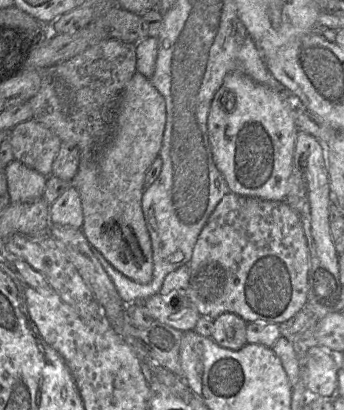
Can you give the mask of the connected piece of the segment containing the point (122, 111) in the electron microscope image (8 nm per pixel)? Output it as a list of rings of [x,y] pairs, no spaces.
[[[136,71],[120,97],[112,136],[94,159],[79,163],[71,180],[80,194],[82,231],[90,245],[117,271],[140,284],[149,283],[153,275],[152,244],[142,211],[144,179],[159,155],[165,124],[164,97],[150,79]]]

